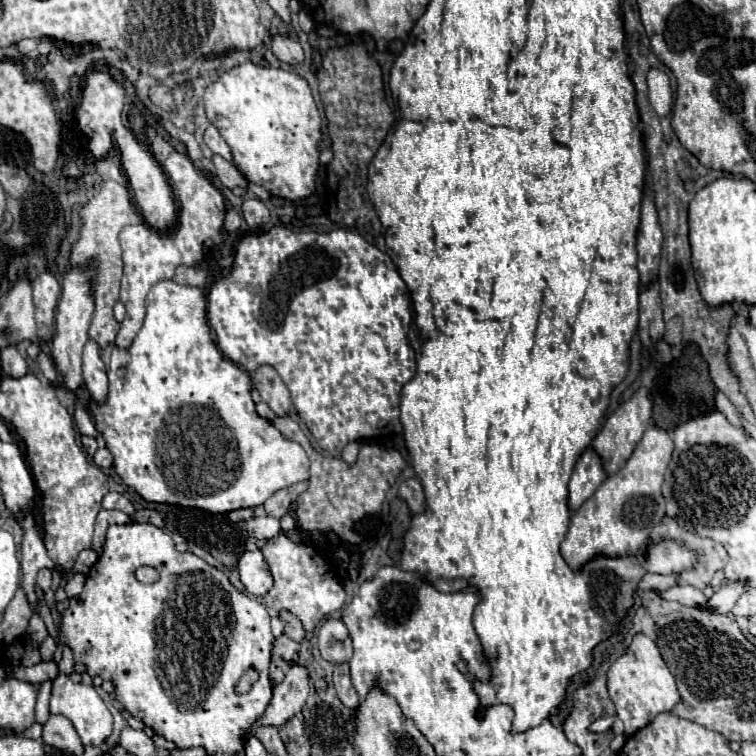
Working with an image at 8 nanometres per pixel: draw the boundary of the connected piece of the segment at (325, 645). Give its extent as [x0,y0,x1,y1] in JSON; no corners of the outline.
[319,618,353,664]

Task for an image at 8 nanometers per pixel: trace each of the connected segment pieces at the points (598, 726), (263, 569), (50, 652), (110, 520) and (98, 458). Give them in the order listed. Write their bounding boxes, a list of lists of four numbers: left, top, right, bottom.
[[589,714,615,734],[237,550,273,596],[40,635,57,661],[93,510,131,554],[93,446,113,468]]

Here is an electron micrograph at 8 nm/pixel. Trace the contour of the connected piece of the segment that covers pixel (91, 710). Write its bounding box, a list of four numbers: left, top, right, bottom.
[51,672,113,746]

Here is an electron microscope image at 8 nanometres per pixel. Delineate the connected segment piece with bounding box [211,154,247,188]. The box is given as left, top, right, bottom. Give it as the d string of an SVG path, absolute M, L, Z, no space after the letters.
M213 154L211 160L213 160L215 168L217 168L217 176L219 176L219 180L221 180L223 186L227 186L227 188L247 186L247 180L243 178L243 174L241 174L241 172L239 172L231 162L227 162L223 156Z

